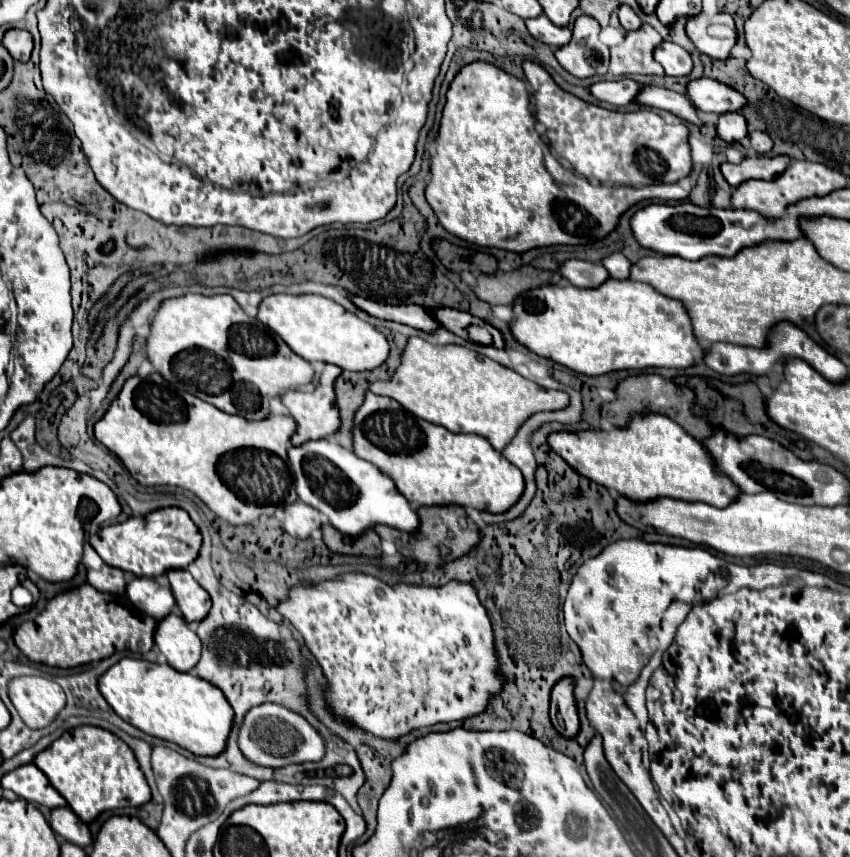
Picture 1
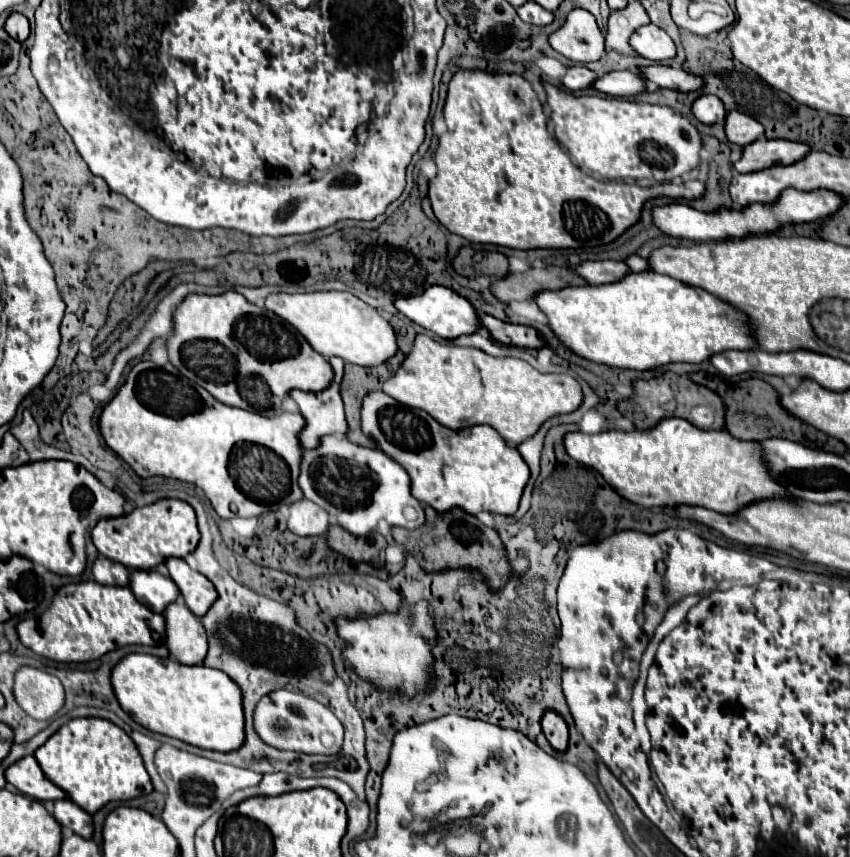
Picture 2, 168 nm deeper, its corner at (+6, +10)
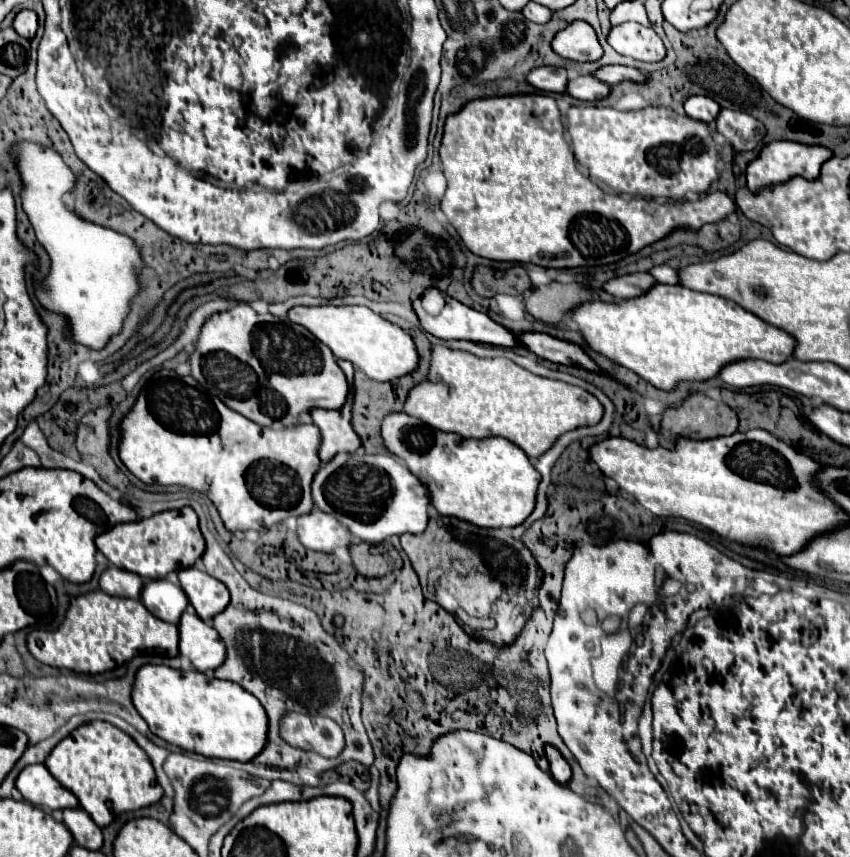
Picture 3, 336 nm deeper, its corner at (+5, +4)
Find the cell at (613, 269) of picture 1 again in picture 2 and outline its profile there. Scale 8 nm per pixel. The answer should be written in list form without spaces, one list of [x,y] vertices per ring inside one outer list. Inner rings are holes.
[[[630,255],[630,257],[626,259],[626,263],[628,263],[628,267],[630,267],[632,271],[648,271],[648,269],[650,269],[648,259],[644,259],[644,257],[640,257],[640,255]]]

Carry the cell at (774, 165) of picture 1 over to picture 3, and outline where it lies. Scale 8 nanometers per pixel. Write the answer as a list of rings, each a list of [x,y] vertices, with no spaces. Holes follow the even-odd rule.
[[[773,141],[765,145],[761,153],[747,165],[747,187],[755,191],[771,183],[783,183],[795,175],[803,175],[805,179],[815,179],[819,175],[819,167],[827,157],[831,157],[831,153],[825,147],[801,145],[795,141]]]

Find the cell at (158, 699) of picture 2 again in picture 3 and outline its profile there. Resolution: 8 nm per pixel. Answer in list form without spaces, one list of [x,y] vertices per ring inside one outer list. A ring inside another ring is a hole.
[[[143,665],[135,673],[131,701],[147,721],[153,735],[185,751],[195,751],[211,759],[251,761],[265,747],[265,709],[237,683],[209,679],[199,671],[179,671],[167,665]]]

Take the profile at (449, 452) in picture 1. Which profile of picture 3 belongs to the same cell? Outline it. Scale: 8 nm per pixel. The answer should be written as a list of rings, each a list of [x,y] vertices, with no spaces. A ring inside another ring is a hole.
[[[389,413],[381,425],[381,437],[385,447],[405,461],[405,465],[413,471],[413,475],[429,489],[431,505],[441,515],[459,517],[479,527],[515,527],[523,523],[533,507],[535,507],[535,493],[539,485],[539,473],[529,463],[527,455],[503,437],[485,437],[485,439],[465,439],[457,433],[443,433],[437,431],[423,421],[407,415],[407,413]]]

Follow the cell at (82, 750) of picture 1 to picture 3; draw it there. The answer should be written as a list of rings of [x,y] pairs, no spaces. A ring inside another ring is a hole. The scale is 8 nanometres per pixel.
[[[91,721],[73,729],[53,747],[45,759],[45,767],[79,799],[79,805],[99,827],[109,825],[119,813],[149,807],[163,795],[145,751],[127,733],[107,721]]]

